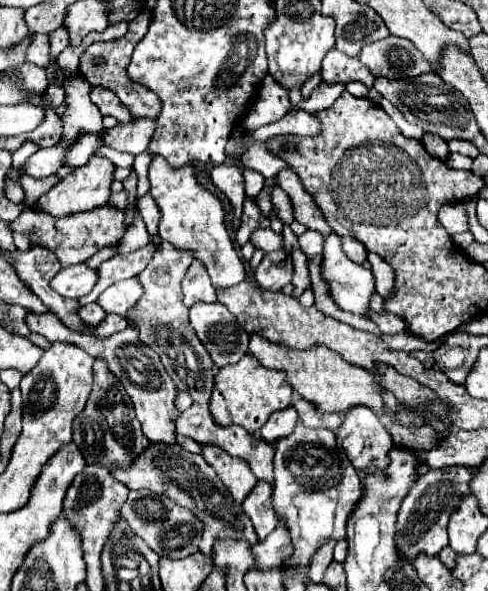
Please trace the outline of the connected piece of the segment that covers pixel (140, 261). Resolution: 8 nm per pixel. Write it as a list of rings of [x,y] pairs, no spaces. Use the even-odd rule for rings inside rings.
[[[146,244],[144,248],[136,250],[136,252],[130,252],[126,256],[114,256],[111,259],[103,262],[97,269],[98,281],[96,286],[92,289],[90,294],[78,298],[78,302],[84,306],[84,304],[90,304],[90,302],[96,302],[98,296],[108,288],[112,286],[114,282],[120,282],[124,278],[134,278],[140,274],[140,270],[146,268],[148,260],[152,260],[154,256],[154,244]]]

